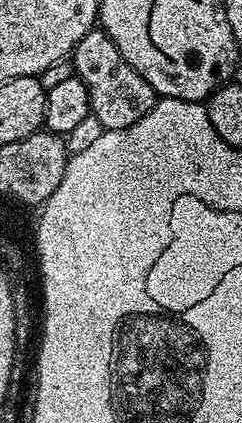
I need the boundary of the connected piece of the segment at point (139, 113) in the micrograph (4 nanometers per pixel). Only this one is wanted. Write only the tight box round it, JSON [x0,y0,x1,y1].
[70,28,158,130]

